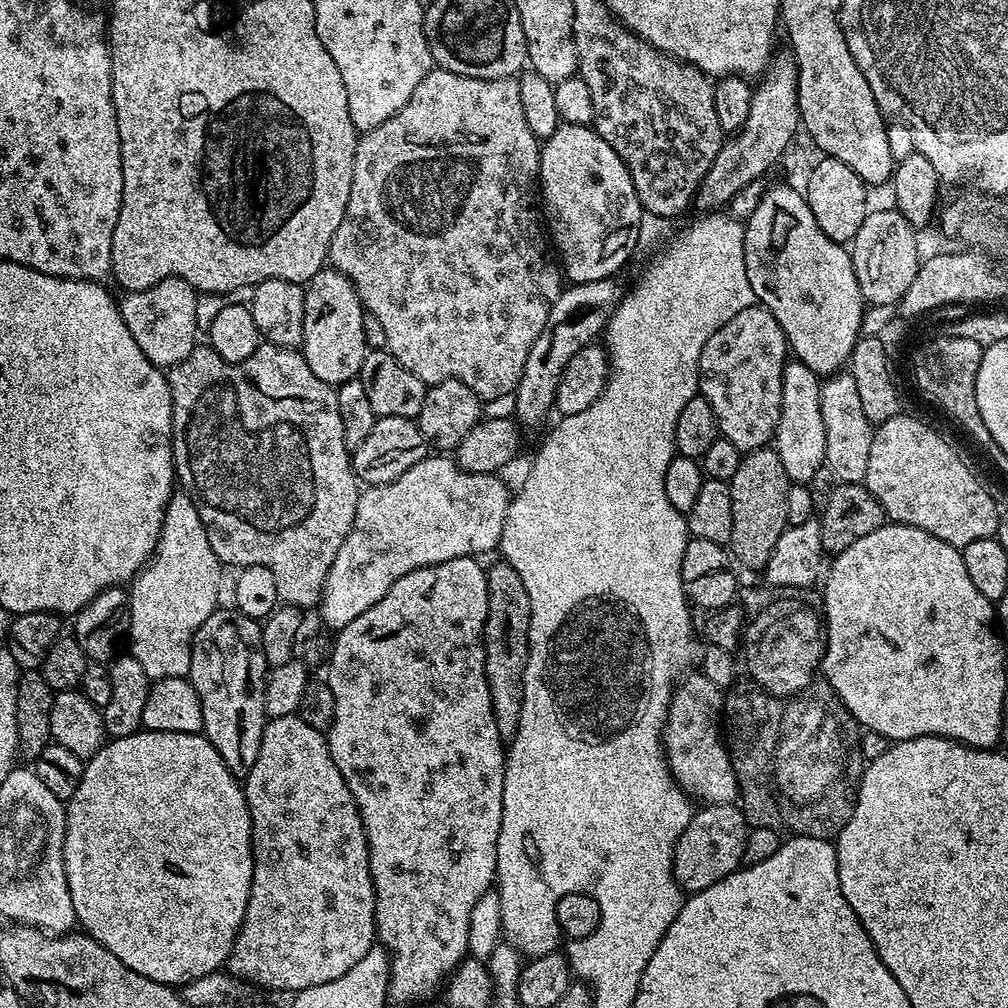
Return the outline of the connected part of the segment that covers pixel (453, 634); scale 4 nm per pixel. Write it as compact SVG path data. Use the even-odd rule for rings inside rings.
M463 556L450 562L438 562L418 570L410 570L366 614L358 614L354 622L335 633L332 657L327 657L328 688L332 691L332 725L326 728L328 753L342 774L350 794L360 808L362 826L368 839L368 865L376 895L376 938L391 953L392 973L388 979L388 999L396 1004L416 1004L432 996L447 977L469 955L468 934L471 911L475 903L493 887L496 878L498 834L502 826L502 790L506 745L499 738L490 690L484 669L484 623L487 620L487 574L479 559Z

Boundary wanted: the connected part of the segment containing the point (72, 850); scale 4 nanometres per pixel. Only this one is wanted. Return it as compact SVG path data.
M141 730L130 734L126 738L109 739L100 747L98 754L94 754L85 763L82 782L78 782L78 790L74 790L72 797L66 801L64 865L66 866L66 886L70 890L70 902L74 902L74 914L76 915L79 927L87 935L93 936L99 944L106 946L106 950L110 950L110 954L114 954L114 958L126 962L126 966L130 966L130 970L134 970L154 982L162 982L169 986L183 986L190 983L194 978L202 978L211 972L219 972L225 967L228 955L232 952L232 947L234 946L234 938L244 921L246 906L250 898L250 886L252 885L252 819L250 818L250 810L244 797L241 781L229 770L226 762L222 762L218 750L214 750L214 746L202 734L178 734L177 732L150 732Z

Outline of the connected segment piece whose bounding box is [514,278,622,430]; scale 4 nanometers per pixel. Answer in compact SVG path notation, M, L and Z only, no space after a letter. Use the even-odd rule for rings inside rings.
M615 279L598 282L569 283L561 291L558 302L550 306L550 318L542 326L542 334L530 346L530 355L526 357L526 366L522 369L522 378L514 393L516 413L514 419L521 429L536 428L553 411L556 403L558 382L574 354L578 354L586 345L593 343L603 333L612 312L618 306L622 288Z

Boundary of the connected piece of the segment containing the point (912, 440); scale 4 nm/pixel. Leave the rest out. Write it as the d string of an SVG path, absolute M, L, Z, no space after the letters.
M901 414L875 425L870 442L870 463L862 483L874 498L878 498L889 521L926 530L934 534L934 538L942 538L942 542L961 550L970 542L978 542L978 538L995 537L1000 525L1001 509L996 508L996 500L984 489L983 482L930 425L923 424L916 416Z

